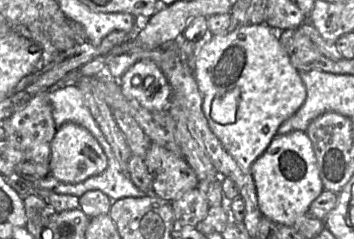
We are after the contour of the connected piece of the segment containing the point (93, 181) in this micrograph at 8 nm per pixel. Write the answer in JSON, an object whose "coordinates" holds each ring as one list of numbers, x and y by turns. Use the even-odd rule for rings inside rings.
{"coordinates":[[115,156,114,158,108,158,108,167,102,174,92,176,78,184,61,182,51,174,46,178,32,182,38,184,41,188,51,190,55,193,77,197,82,196,87,191,99,190,106,194,112,201,128,197,141,198,148,195,130,180,127,173,123,172]]}

